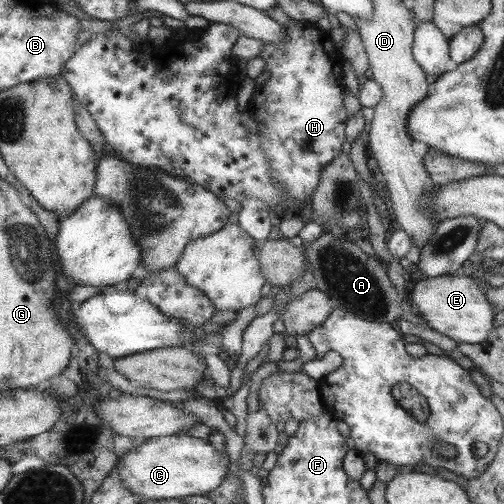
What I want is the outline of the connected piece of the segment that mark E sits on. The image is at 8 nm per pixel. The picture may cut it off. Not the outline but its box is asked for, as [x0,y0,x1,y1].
[410,275,494,344]

